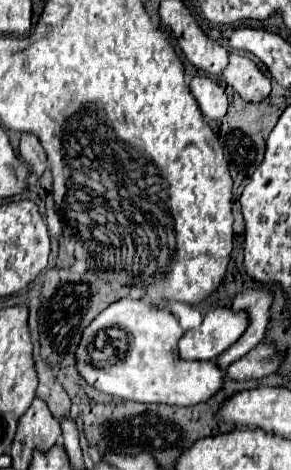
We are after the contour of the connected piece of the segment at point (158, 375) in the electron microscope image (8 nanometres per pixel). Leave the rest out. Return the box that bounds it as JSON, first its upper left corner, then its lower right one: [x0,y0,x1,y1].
[76,299,222,405]

